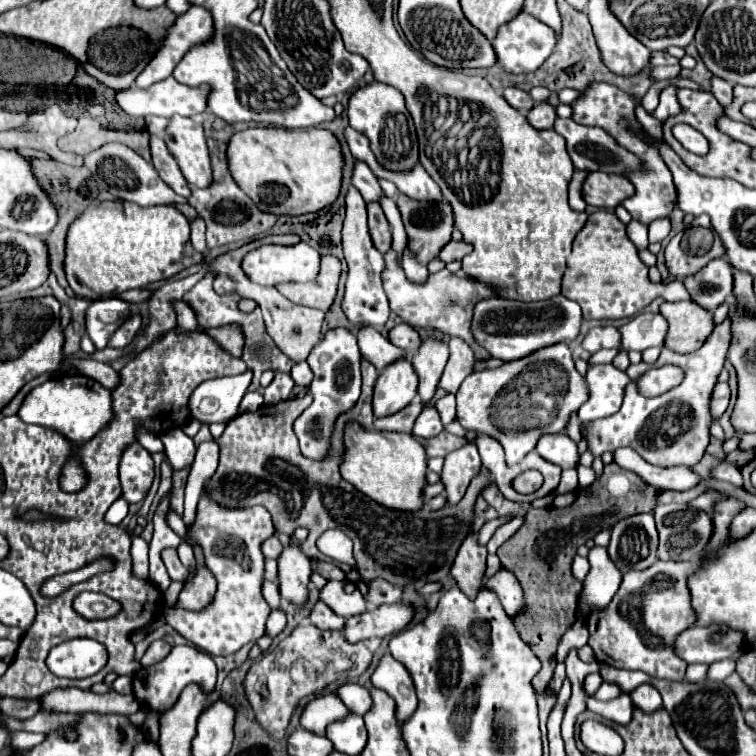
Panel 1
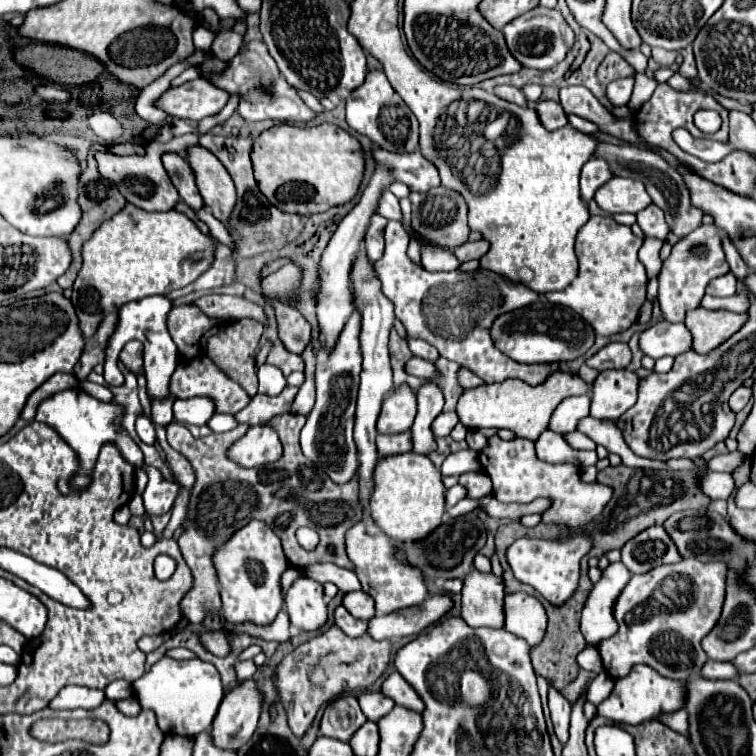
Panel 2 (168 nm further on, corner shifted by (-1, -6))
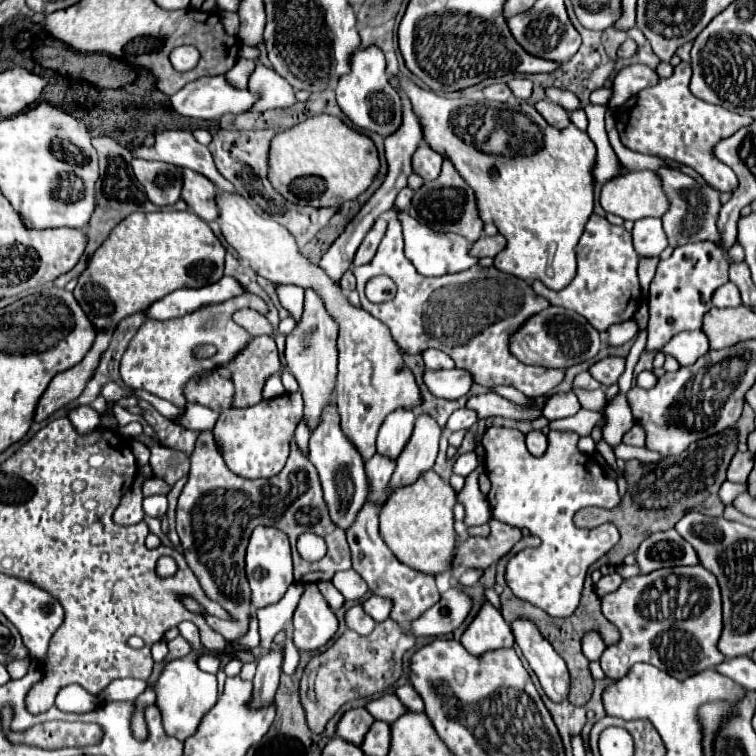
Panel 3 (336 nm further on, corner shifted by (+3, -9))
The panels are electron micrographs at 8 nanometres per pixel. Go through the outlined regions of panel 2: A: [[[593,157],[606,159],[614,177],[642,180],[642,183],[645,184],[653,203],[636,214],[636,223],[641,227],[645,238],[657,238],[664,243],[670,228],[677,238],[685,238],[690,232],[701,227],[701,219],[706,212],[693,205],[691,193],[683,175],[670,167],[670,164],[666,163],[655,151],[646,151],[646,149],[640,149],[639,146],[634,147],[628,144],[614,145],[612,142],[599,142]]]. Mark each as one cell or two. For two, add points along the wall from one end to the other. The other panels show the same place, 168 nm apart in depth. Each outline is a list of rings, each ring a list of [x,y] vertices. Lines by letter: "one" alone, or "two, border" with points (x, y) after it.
A: two, border (653, 203), (663, 213), (664, 220), (669, 229)

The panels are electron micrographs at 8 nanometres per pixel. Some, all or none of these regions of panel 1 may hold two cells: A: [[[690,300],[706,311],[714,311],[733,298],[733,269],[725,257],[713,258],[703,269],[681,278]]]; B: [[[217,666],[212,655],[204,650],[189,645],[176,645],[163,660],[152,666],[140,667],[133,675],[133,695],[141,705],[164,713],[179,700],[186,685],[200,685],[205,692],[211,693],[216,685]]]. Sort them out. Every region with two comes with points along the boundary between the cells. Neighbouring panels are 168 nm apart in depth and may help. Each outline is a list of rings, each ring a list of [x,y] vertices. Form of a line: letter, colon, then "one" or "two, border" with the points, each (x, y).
A: one
B: one

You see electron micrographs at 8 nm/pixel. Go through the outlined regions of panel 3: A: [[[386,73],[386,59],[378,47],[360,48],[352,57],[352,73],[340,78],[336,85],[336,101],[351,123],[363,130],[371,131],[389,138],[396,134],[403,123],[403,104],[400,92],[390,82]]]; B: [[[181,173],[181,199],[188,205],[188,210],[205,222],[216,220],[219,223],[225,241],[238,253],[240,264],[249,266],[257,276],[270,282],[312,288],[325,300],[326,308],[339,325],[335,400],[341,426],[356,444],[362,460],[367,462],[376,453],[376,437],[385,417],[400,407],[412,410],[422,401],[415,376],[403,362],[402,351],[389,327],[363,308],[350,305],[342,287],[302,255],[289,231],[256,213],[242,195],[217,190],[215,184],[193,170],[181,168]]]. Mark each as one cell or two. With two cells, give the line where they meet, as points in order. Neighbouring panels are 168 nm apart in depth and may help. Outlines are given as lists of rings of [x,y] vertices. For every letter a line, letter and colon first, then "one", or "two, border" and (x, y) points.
A: one
B: two, border (216, 189), (214, 194), (217, 210), (216, 220)

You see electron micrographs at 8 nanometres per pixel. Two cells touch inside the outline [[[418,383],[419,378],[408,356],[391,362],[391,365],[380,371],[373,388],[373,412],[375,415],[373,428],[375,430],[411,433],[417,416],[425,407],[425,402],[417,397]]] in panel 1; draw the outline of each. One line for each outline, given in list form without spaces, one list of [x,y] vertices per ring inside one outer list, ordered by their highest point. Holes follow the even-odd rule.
[[[408,356],[384,367],[373,388],[375,417],[387,417],[405,409],[417,397],[419,378]]]
[[[419,397],[405,406],[405,409],[398,410],[395,414],[389,414],[387,417],[375,417],[373,428],[381,431],[393,431],[396,433],[411,433],[413,424],[425,407],[425,402],[419,400]]]

